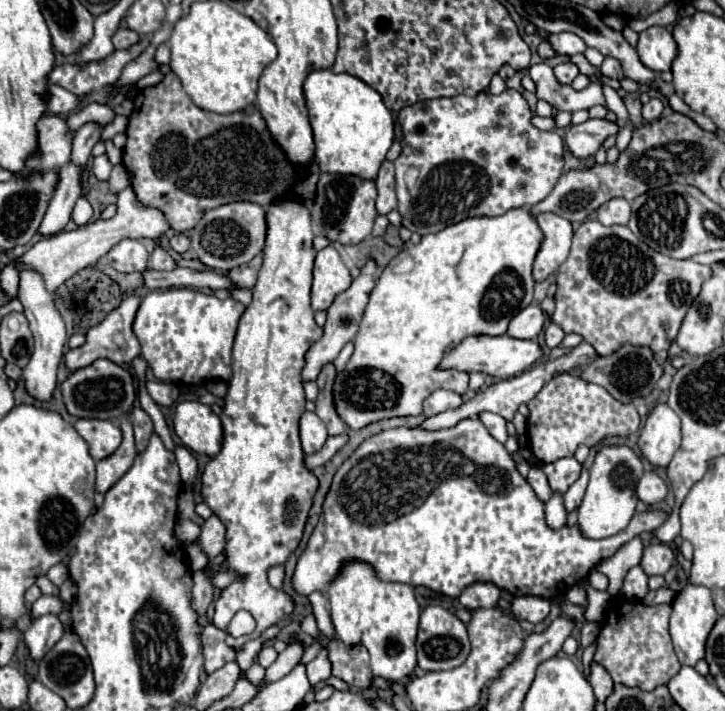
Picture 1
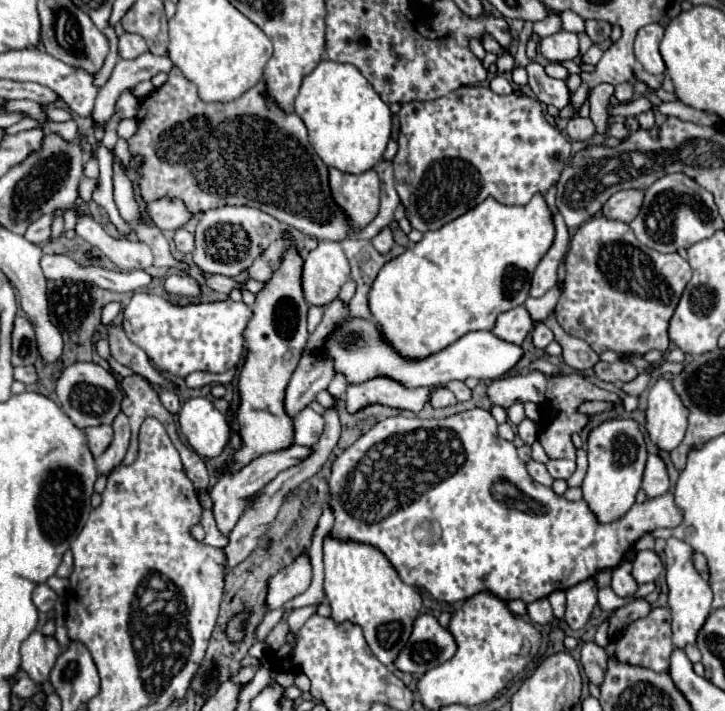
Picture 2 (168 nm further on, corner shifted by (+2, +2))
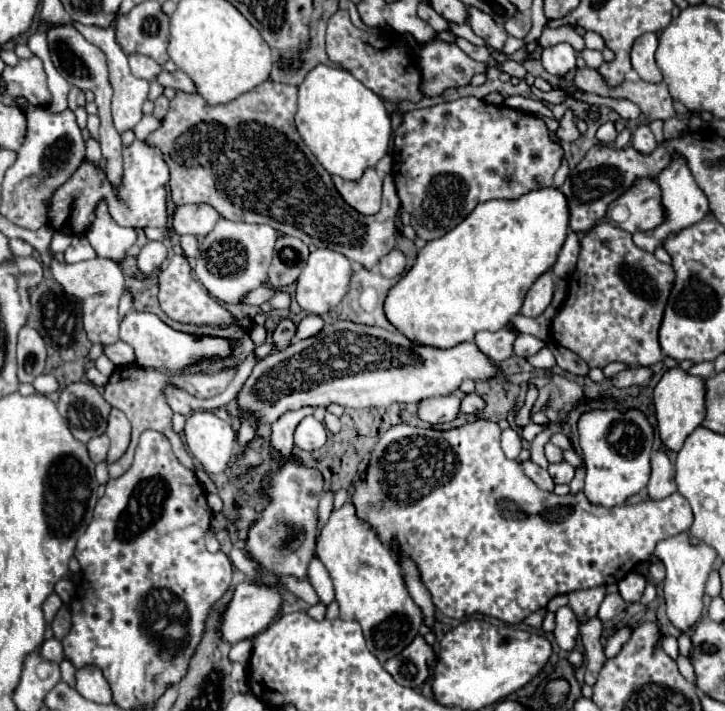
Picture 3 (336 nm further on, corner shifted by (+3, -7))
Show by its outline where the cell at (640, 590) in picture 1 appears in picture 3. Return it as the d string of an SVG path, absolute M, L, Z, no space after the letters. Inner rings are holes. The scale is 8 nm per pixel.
M613 593L613 595L607 595L605 599L603 599L603 603L601 603L601 607L599 607L599 619L601 621L609 621L609 619L613 619L615 615L619 615L621 611L625 611L625 607L627 607L627 601L619 595L619 593Z

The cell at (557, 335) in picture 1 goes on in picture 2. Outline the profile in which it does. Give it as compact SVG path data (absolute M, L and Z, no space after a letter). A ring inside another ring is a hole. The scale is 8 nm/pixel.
M536 324L532 330L532 344L536 348L546 348L550 342L554 340L554 334L550 328L546 328L546 324Z

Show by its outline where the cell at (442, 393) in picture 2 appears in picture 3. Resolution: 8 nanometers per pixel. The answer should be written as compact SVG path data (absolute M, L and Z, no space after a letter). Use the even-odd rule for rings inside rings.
M445 395L445 397L431 397L419 403L419 417L427 423L447 423L453 421L459 413L461 399L457 395Z

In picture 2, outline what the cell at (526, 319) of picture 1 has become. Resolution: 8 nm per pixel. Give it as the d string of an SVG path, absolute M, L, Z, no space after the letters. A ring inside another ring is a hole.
M518 306L518 308L512 308L508 312L502 312L496 318L492 334L498 336L500 340L506 340L512 344L522 344L522 340L526 338L526 334L532 328L534 328L534 322L532 322L530 314L526 312L524 306Z

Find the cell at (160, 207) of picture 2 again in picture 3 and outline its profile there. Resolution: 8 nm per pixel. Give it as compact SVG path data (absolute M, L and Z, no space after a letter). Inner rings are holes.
M177 205L173 211L173 233L205 237L219 221L219 213L211 205Z

